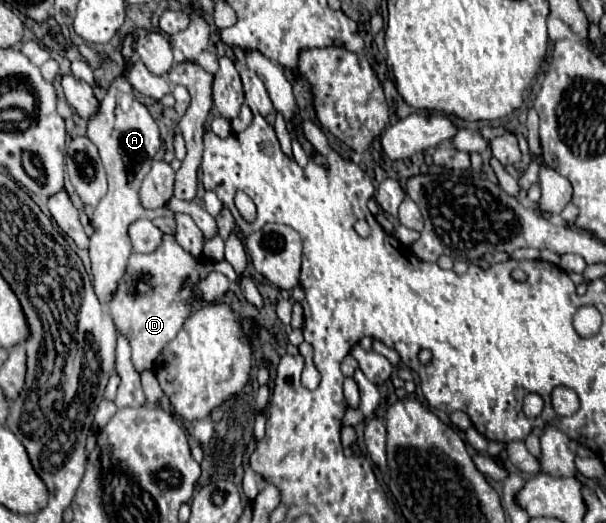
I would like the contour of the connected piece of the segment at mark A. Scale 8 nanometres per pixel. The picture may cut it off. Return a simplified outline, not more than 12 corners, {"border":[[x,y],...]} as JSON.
{"border":[[119,75],[89,121],[109,191],[91,217],[93,291],[105,305],[155,219],[139,187],[159,127]]}

